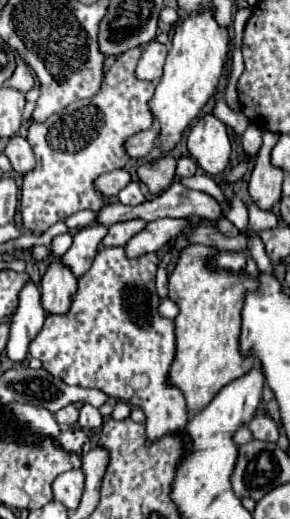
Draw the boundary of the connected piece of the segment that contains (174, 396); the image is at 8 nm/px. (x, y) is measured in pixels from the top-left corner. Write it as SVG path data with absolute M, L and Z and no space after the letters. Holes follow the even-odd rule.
M102 246L90 266L90 270L78 280L78 292L72 300L72 306L66 314L46 314L42 330L30 342L30 356L42 362L42 368L48 370L54 378L64 380L66 384L82 386L82 388L98 388L106 392L110 398L124 400L136 408L146 412L146 436L148 442L184 430L188 424L190 412L186 406L186 398L180 388L170 384L168 372L176 354L174 340L174 322L170 318L160 316L160 296L156 292L156 268L158 254L142 254L138 258L128 258L124 246ZM136 374L146 374L148 384L140 390L132 388L132 378Z

